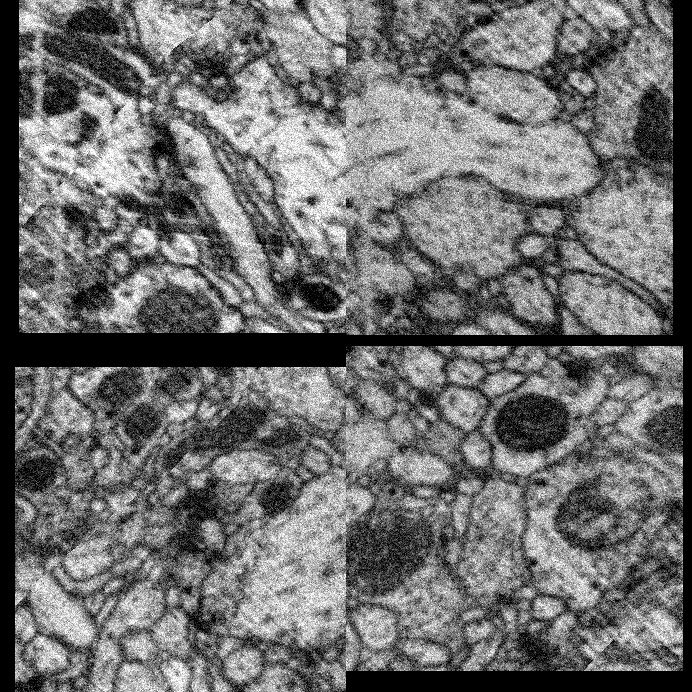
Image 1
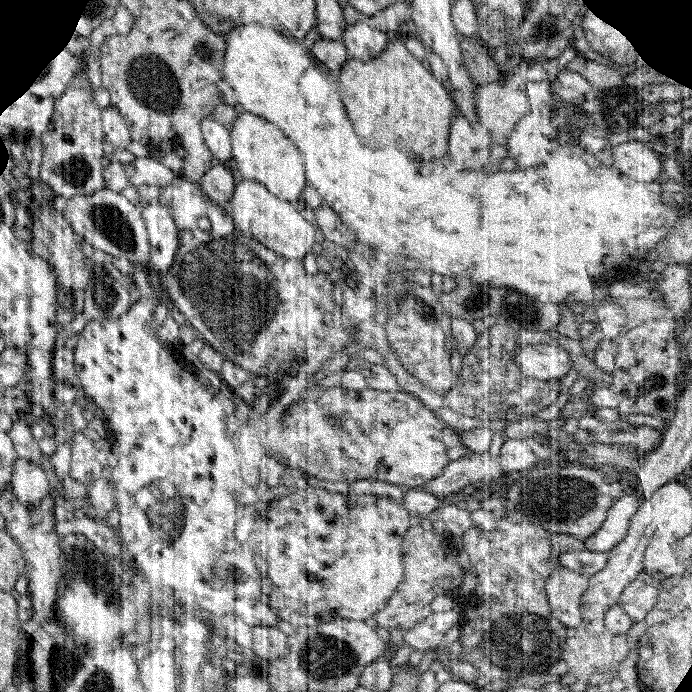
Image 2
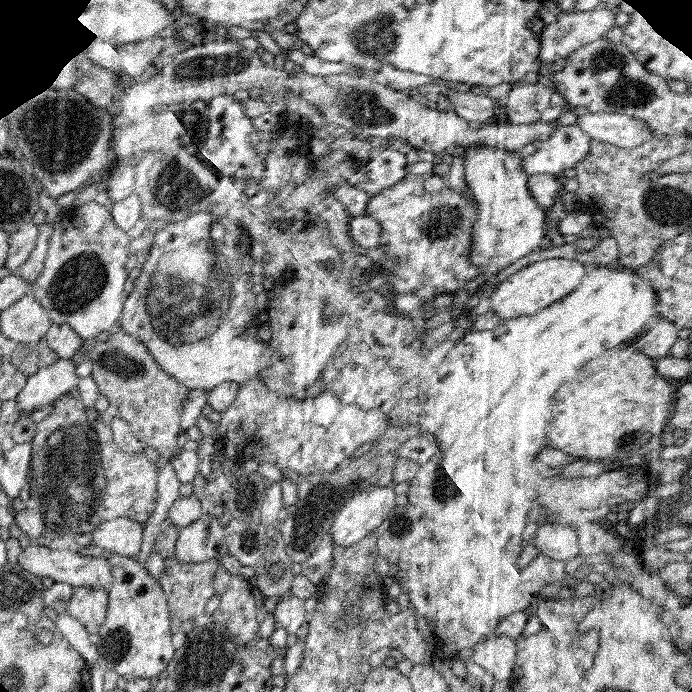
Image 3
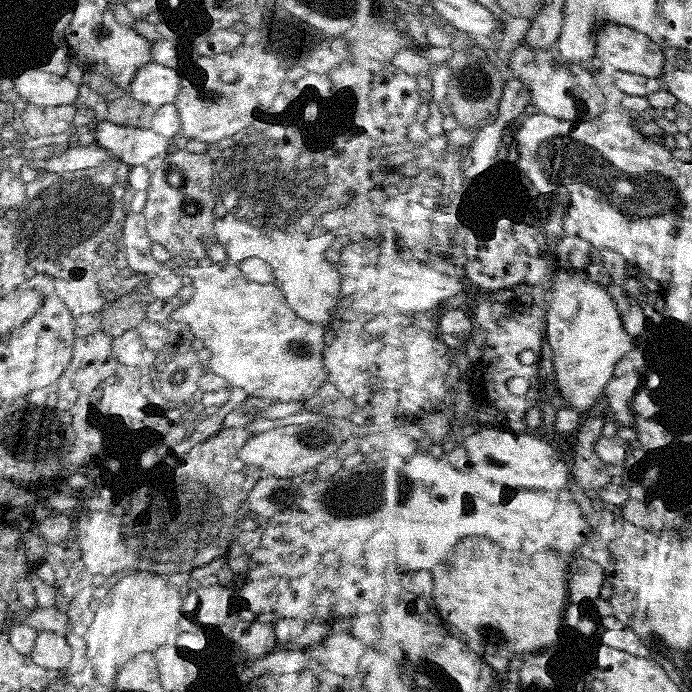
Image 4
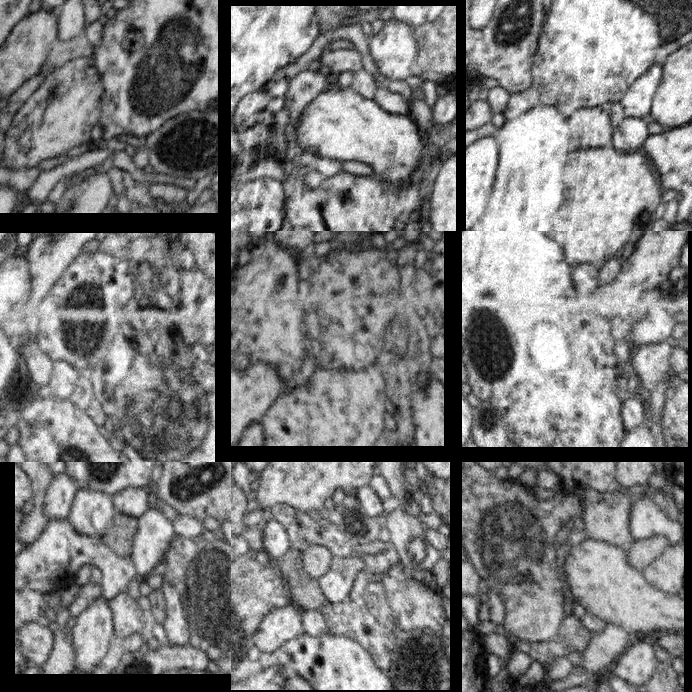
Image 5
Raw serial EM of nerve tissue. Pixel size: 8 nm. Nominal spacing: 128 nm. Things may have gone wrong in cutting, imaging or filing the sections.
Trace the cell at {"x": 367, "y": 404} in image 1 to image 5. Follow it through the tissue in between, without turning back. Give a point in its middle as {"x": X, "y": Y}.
{"x": 61, "y": 664}

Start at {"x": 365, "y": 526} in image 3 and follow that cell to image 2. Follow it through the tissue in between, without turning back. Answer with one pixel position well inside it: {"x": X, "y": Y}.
{"x": 540, "y": 361}

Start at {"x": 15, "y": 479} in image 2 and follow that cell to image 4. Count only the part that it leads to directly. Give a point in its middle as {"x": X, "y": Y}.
{"x": 635, "y": 188}

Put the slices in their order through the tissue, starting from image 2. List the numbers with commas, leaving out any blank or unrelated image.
2, 1, 3, 5, 4

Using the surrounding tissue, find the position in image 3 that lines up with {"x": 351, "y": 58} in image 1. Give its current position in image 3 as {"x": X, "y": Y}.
{"x": 402, "y": 376}

